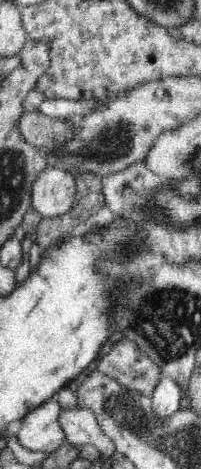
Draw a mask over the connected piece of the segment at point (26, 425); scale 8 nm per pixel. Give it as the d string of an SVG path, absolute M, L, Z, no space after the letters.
M55 398L46 401L40 408L22 419L17 442L30 449L52 453L65 443L64 430L60 426L59 418L62 408Z

